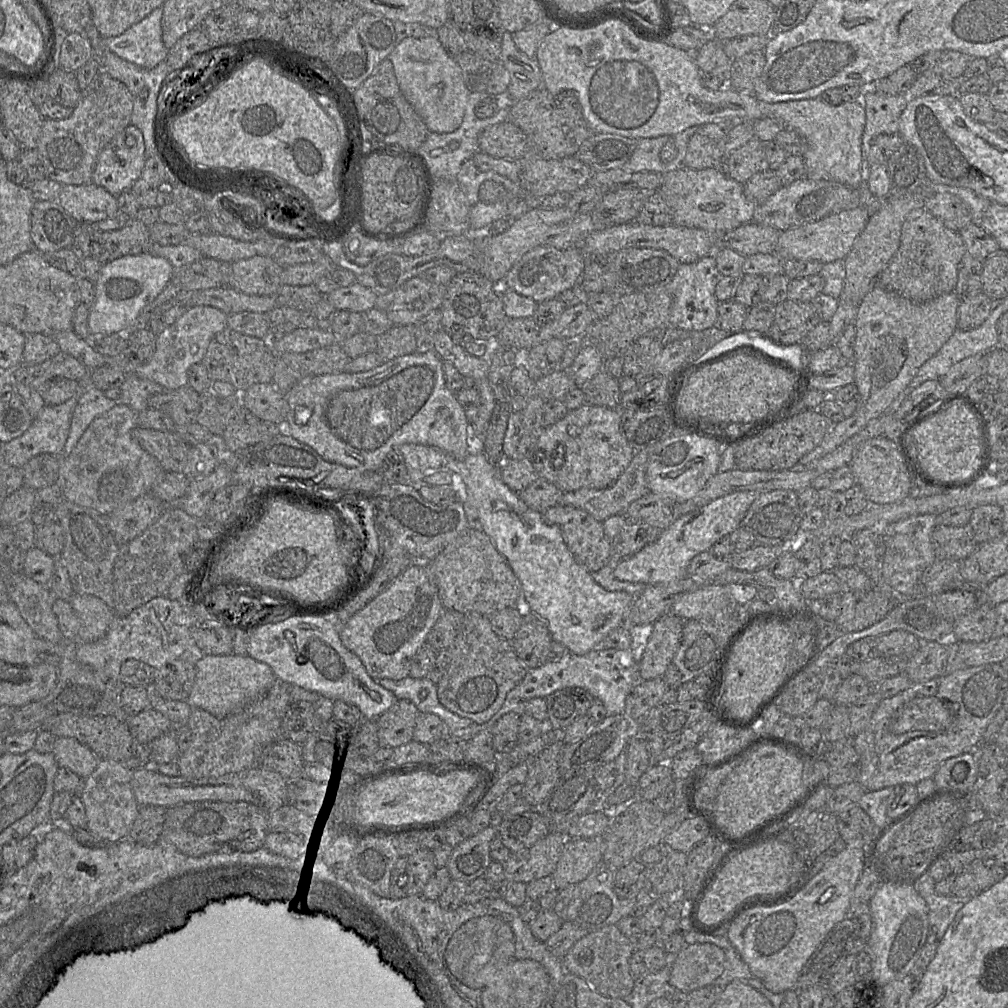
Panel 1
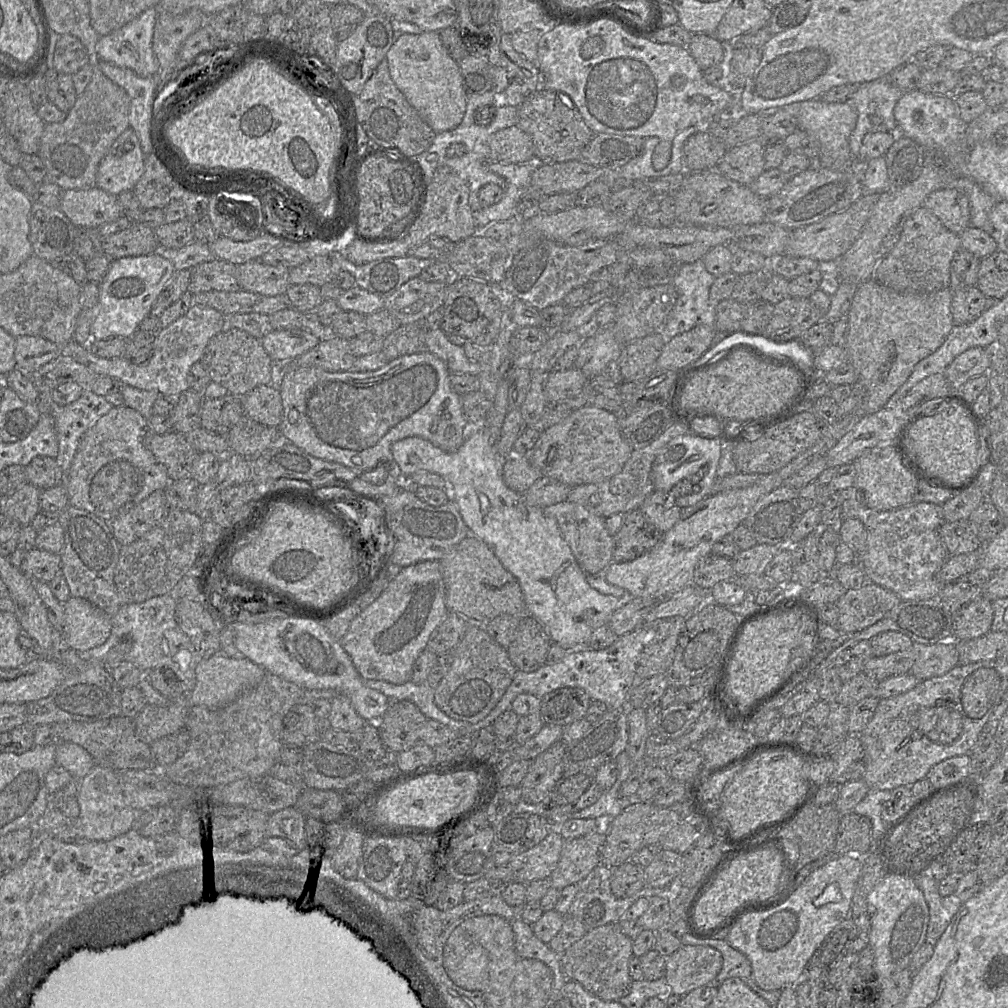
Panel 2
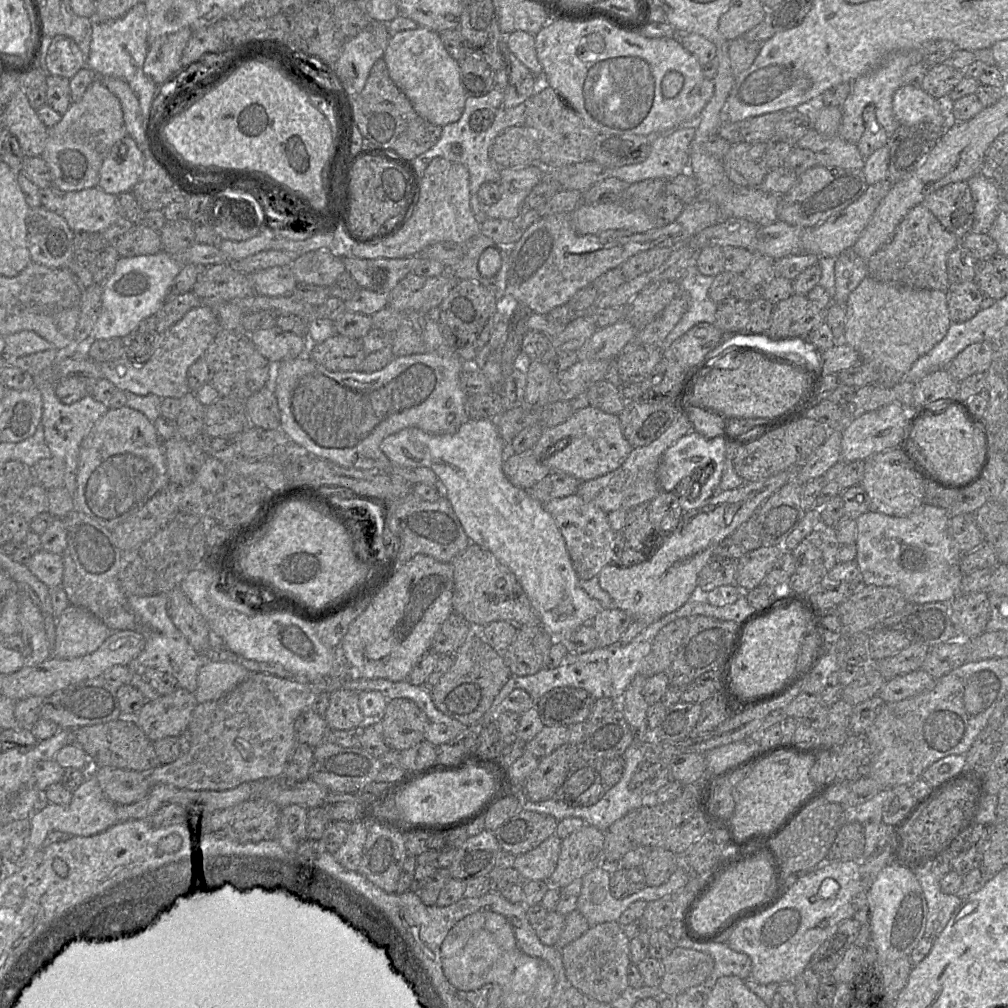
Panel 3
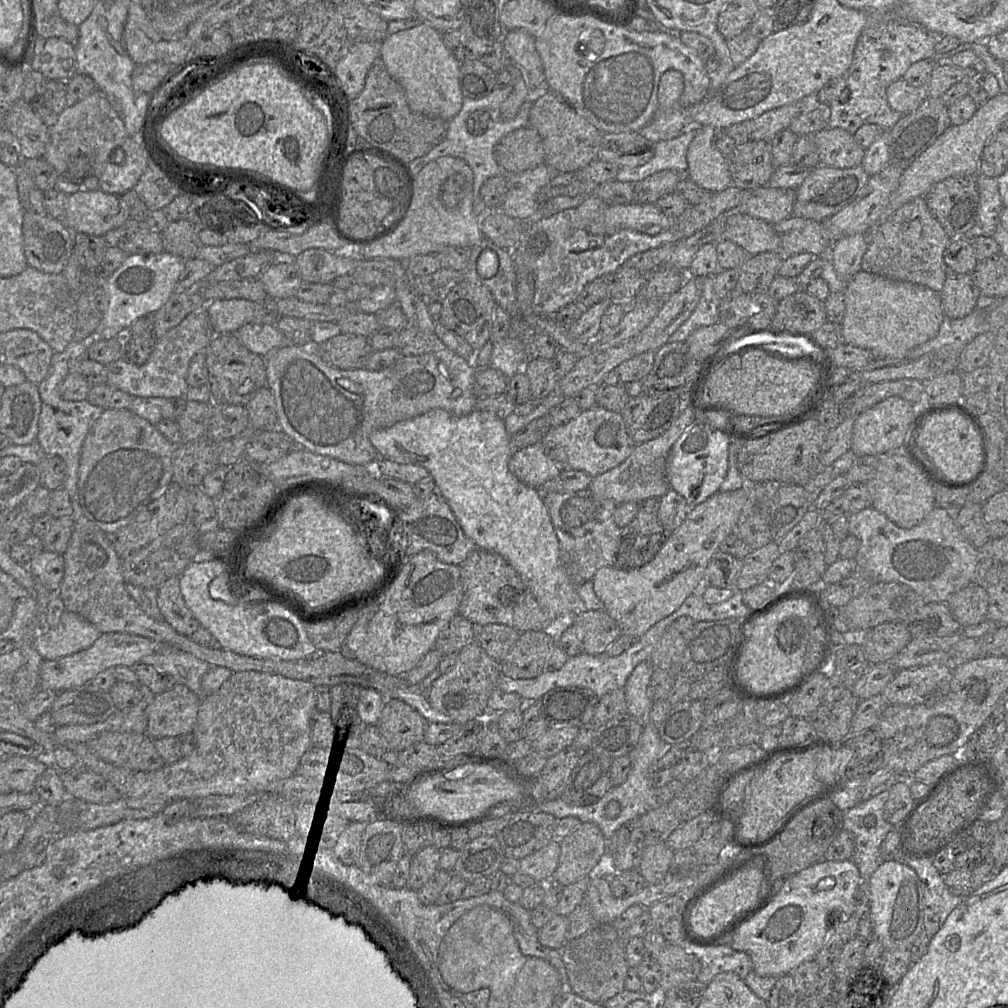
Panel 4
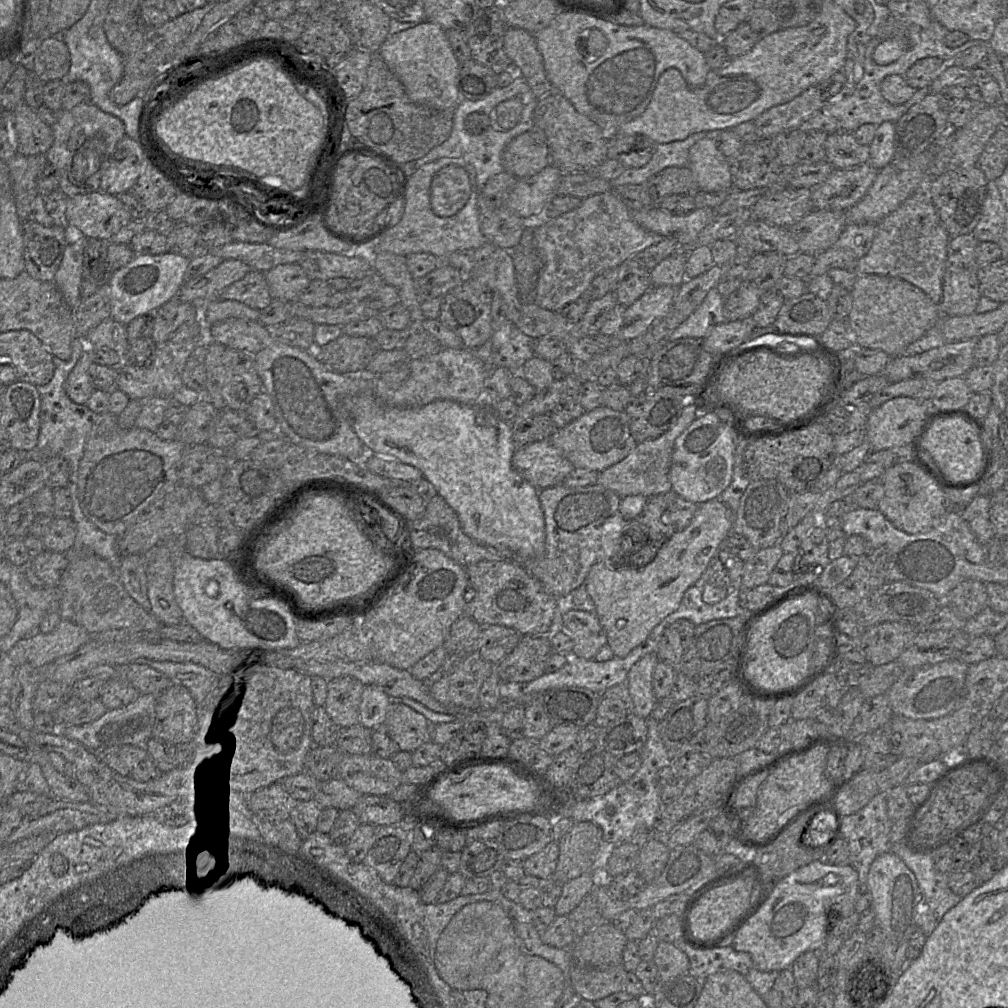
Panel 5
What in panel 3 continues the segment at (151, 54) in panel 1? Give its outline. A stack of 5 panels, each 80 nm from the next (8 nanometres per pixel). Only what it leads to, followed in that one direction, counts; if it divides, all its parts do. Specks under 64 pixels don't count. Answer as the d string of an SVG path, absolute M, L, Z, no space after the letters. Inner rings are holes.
M139 3L139 4L135 5L124 16L122 16L118 19L109 20L109 21L105 21L105 22L93 22L90 50L89 50L87 60L86 60L86 66L89 67L97 75L97 77L115 77L115 78L125 80L129 84L129 86L132 88L132 90L135 92L135 94L138 97L140 108L141 108L141 113L144 118L144 128L146 125L149 124L149 116L150 116L152 102L156 96L157 87L159 85L161 85L161 84L156 84L150 77L148 77L144 73L144 70L143 70L144 62L145 62L147 52L149 49L148 33L149 33L149 21L148 21L148 15L147 15L147 11L146 11L146 7L145 7L144 3Z

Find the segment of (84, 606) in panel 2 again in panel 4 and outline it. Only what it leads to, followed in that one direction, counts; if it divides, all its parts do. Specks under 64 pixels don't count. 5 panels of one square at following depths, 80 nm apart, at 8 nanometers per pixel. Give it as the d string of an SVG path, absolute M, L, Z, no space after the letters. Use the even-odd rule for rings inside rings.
M65 610L58 624L47 632L39 632L33 639L33 647L44 660L54 660L89 648L101 636L101 632L82 616Z

